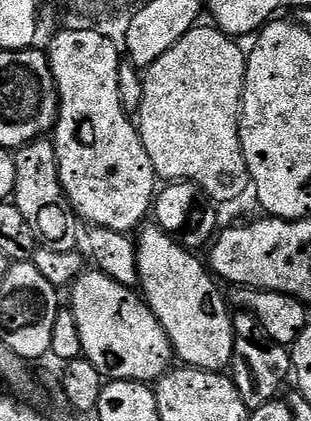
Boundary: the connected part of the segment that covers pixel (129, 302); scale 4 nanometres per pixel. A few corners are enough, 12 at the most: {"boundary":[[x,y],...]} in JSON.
{"boundary":[[104,272],[69,288],[108,381],[162,380],[177,353],[146,299]]}

